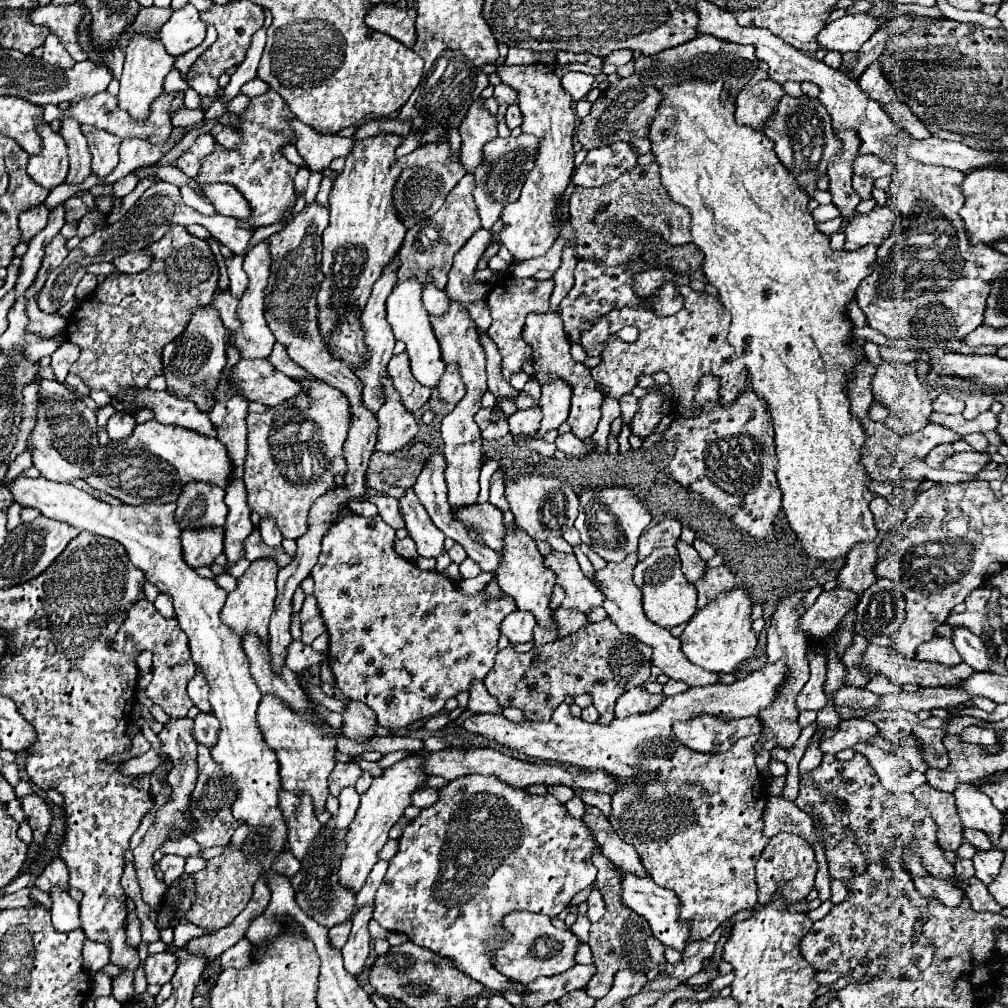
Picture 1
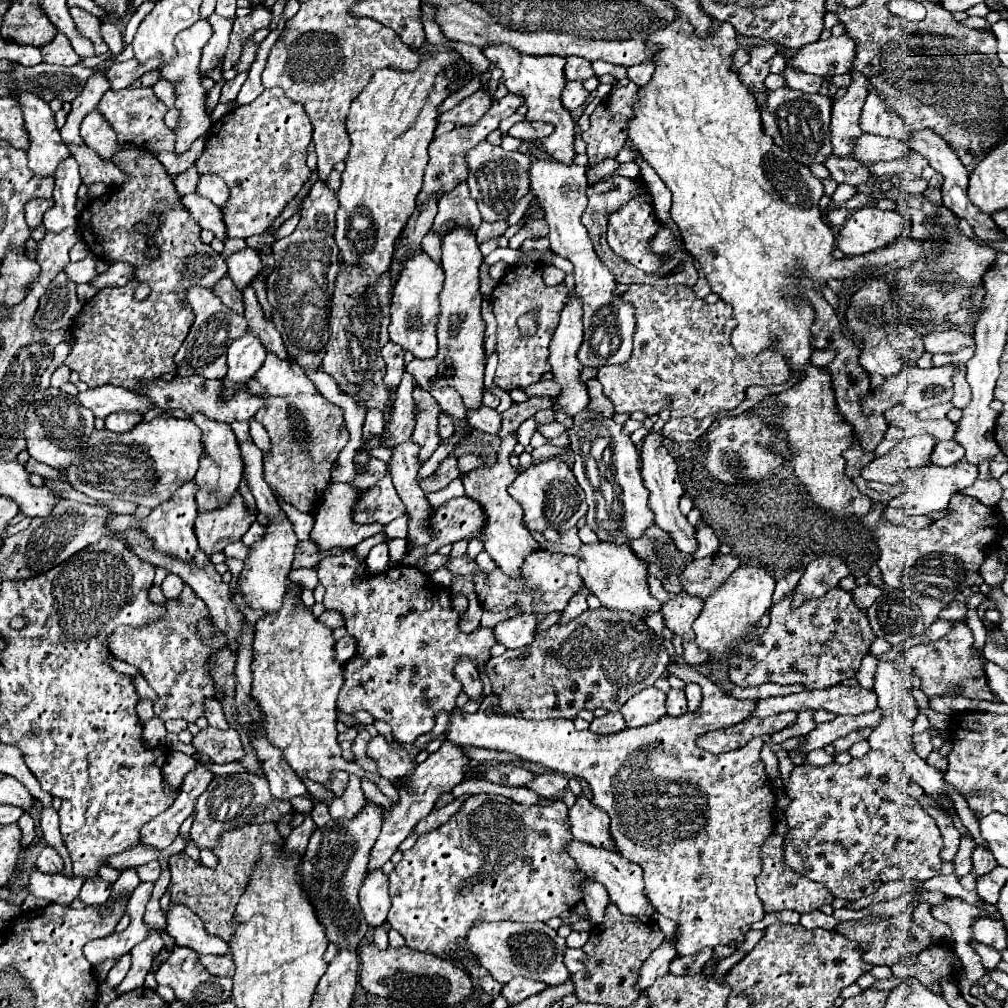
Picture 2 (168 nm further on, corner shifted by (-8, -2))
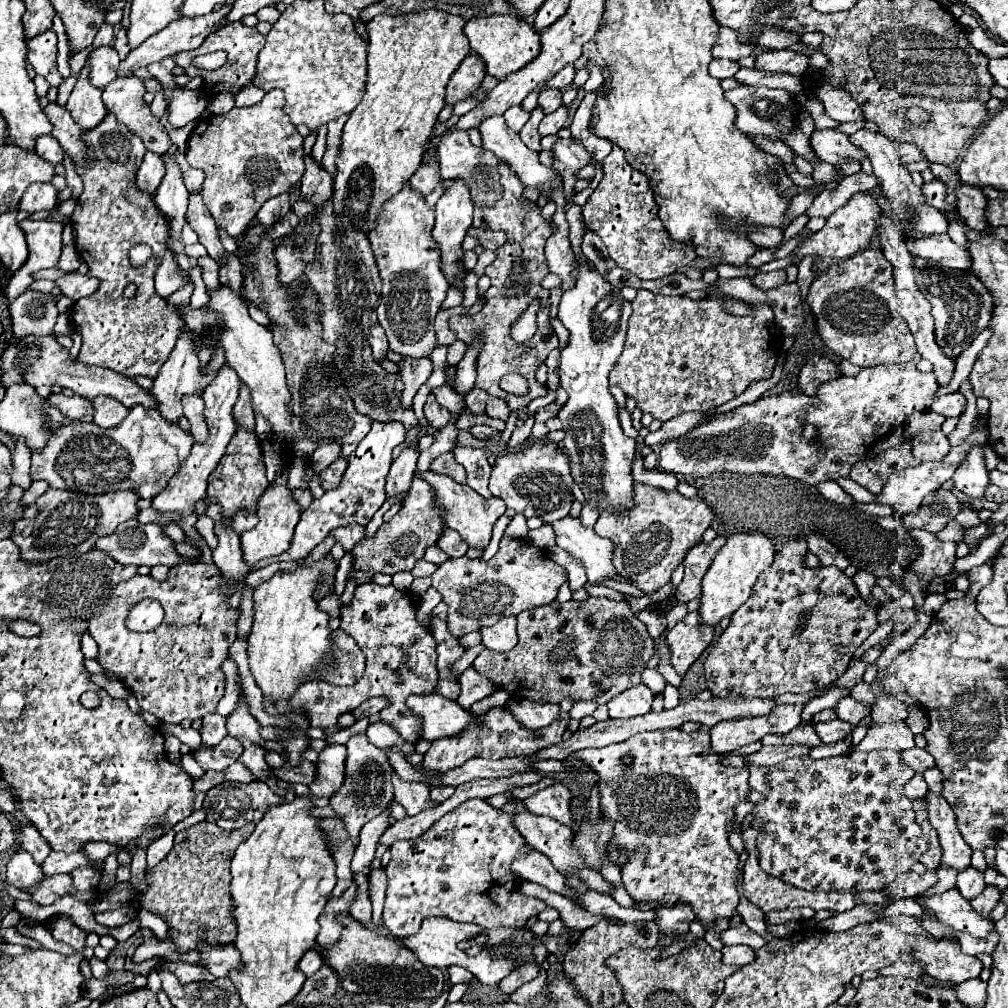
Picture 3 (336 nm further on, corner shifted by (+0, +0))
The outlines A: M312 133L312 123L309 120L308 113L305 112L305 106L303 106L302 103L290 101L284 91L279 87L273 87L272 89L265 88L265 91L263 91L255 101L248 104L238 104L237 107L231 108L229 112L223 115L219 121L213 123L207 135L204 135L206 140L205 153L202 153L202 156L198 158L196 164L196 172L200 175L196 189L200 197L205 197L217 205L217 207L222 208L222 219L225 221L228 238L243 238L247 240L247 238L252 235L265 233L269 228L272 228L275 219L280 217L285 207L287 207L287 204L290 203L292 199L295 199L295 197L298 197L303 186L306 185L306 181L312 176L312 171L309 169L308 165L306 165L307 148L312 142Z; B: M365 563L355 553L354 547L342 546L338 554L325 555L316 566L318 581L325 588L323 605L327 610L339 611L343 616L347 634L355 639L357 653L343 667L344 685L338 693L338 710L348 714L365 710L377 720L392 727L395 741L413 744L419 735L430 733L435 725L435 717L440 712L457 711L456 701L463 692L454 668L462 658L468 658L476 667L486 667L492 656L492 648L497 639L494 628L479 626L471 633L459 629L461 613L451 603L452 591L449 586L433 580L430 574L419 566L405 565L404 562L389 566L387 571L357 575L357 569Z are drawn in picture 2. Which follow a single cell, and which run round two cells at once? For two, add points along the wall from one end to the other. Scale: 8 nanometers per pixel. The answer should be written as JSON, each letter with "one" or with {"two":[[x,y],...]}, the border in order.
{"A":{"two":[[200,175],[206,173],[216,174],[225,183],[229,189],[229,198],[223,208]]},"B":"one"}

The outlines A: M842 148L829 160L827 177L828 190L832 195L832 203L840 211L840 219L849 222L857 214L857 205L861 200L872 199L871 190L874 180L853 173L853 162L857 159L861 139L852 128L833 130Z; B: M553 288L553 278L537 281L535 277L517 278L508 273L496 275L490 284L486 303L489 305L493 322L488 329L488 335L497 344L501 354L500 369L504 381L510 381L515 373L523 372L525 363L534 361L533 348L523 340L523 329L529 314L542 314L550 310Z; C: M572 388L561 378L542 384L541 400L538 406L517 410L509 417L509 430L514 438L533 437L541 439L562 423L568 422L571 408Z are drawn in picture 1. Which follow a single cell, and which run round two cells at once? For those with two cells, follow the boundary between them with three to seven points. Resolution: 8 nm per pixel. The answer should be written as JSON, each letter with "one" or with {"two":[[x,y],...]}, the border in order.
{"A":{"two":[[853,173],[851,176],[851,186],[862,199]]},"B":"one","C":{"two":[[538,405],[541,419],[537,432],[532,436]]}}

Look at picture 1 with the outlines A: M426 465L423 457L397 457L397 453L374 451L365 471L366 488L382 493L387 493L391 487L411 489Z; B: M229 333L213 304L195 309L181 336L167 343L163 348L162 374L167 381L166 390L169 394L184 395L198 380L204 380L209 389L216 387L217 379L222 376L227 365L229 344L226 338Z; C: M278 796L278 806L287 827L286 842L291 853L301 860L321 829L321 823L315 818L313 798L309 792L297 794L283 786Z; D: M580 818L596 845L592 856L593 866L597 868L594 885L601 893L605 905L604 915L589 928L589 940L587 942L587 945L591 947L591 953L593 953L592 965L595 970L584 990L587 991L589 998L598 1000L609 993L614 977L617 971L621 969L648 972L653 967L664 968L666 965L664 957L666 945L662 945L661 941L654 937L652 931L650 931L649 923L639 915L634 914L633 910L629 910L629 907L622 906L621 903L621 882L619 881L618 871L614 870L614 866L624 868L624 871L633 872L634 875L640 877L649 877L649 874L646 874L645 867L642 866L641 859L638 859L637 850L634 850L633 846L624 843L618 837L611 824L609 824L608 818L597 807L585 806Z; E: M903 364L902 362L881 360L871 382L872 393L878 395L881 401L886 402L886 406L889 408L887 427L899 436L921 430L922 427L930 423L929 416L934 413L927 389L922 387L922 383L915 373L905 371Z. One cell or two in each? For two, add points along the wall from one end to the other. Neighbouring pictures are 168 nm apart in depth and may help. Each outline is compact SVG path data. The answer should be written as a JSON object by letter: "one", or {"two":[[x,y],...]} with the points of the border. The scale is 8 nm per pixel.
{"A":"one","B":"one","C":"one","D":{"two":[[596,848],[605,856],[614,865]]},"E":"one"}

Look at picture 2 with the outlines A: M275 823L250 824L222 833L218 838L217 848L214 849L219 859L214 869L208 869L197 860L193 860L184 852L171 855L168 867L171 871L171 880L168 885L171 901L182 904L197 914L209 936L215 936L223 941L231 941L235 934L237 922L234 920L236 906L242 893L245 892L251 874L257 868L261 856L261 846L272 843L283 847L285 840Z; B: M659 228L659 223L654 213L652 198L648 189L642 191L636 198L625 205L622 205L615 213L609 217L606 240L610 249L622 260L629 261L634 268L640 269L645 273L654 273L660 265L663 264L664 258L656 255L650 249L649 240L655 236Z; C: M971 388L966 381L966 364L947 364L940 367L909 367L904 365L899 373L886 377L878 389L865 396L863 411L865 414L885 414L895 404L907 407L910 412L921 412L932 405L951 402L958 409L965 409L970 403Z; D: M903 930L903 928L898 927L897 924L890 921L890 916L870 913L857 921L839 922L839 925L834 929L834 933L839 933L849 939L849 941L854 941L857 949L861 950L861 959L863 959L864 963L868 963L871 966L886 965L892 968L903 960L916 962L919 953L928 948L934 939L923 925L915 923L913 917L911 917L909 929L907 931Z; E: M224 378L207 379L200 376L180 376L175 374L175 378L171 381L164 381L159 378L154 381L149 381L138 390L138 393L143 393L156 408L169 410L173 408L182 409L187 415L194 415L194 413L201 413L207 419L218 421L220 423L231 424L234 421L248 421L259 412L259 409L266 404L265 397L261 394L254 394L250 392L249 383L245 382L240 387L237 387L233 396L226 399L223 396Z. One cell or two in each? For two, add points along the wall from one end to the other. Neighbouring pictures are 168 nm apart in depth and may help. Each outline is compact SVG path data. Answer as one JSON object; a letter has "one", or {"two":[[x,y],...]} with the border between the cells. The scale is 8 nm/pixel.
{"A":"one","B":"one","C":{"two":[[957,365],[957,371],[952,377],[953,394],[950,401]]},"D":"one","E":"one"}

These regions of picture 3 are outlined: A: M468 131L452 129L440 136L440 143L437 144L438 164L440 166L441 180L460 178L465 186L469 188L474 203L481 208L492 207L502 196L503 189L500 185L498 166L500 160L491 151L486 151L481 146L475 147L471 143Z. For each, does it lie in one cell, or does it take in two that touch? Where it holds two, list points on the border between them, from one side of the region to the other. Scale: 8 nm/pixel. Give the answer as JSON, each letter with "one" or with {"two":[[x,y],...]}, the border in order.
{"A":"one"}

